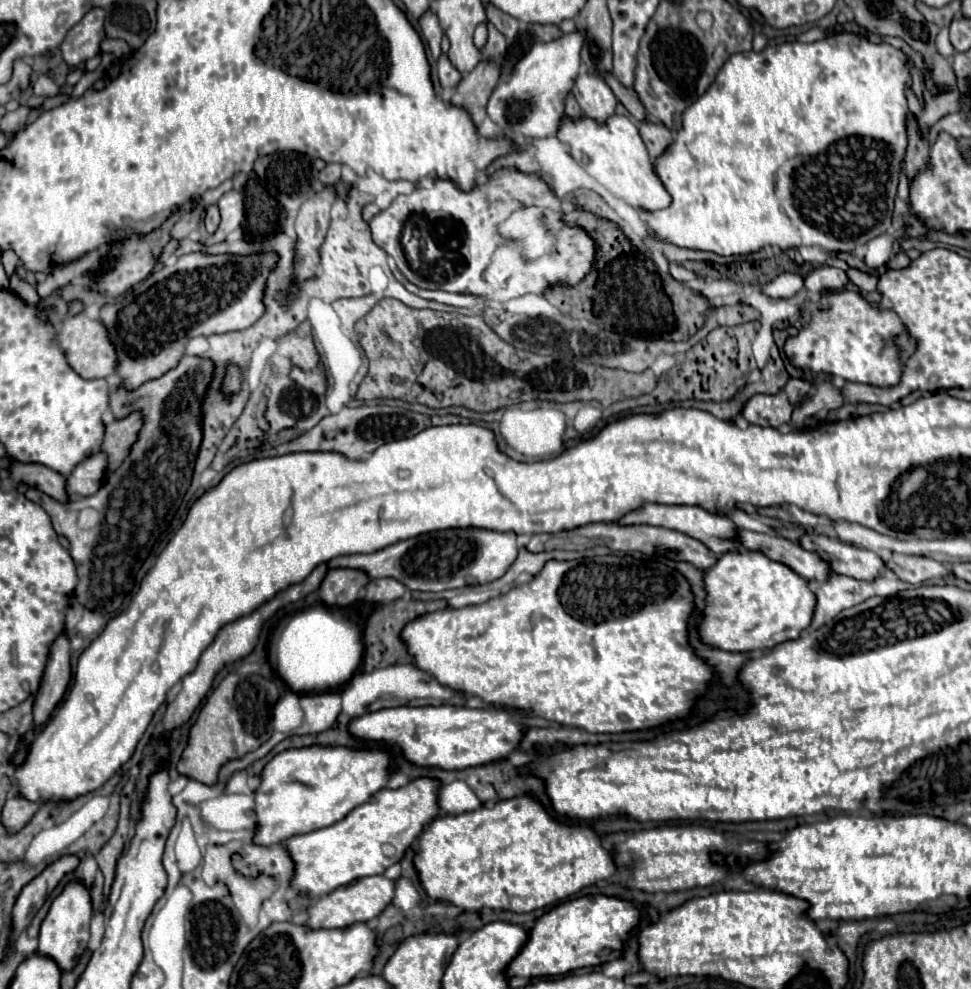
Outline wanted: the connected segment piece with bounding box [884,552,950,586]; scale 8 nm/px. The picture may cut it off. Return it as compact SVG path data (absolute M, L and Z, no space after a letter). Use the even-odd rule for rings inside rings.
M892 552L892 558L888 558L884 566L890 572L894 572L900 580L914 584L914 586L926 580L932 580L936 576L950 576L950 572L932 558L910 556L910 554L900 554L900 552Z

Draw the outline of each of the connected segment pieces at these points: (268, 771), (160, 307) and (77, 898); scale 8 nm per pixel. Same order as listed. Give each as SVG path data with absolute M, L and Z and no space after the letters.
M306 746L276 754L262 770L262 784L256 788L258 832L254 840L270 846L286 842L296 834L314 832L342 820L352 808L366 804L382 790L392 776L392 756L380 748L348 746Z
M186 254L176 260L174 266L162 266L154 270L146 280L132 286L122 300L108 302L100 310L100 320L108 328L110 340L118 352L118 372L128 390L138 388L150 378L158 378L178 364L184 354L184 344L194 336L210 336L230 330L244 330L252 326L264 314L264 284L270 268L276 264L274 254L254 254L254 256L204 256Z
M70 882L64 888L64 892L52 902L50 912L42 922L40 938L38 938L40 940L38 954L56 960L56 964L62 972L70 972L78 964L78 960L84 954L86 944L90 940L90 916L92 916L90 892L80 882Z

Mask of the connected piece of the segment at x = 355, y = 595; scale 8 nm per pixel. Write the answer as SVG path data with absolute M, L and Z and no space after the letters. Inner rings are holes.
M336 568L328 570L326 578L318 588L318 596L326 606L346 608L360 598L360 592L368 584L368 576L360 570L350 568Z

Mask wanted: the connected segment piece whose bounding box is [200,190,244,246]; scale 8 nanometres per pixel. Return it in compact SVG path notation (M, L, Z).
M232 190L232 192L228 192L228 194L224 194L224 196L218 200L218 208L220 208L220 214L222 214L222 222L220 222L220 226L218 226L218 230L216 230L214 234L202 232L200 244L204 244L204 246L218 244L218 242L226 240L228 234L232 234L234 230L240 228L240 224L242 224L242 220L244 220L242 192Z

